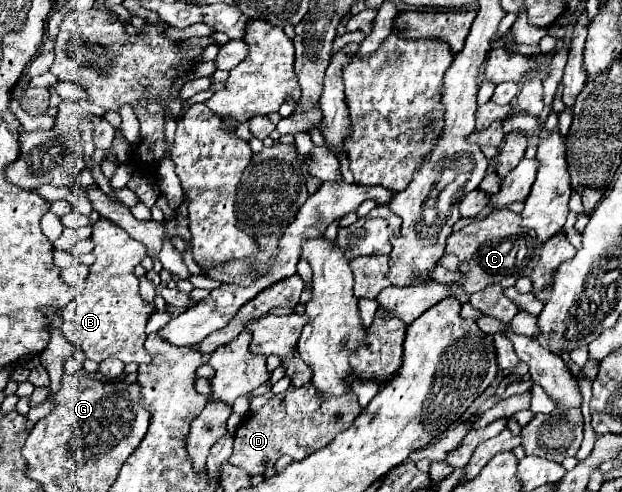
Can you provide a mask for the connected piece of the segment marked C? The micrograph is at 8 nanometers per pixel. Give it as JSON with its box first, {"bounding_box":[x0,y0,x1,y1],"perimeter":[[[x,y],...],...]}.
{"bounding_box":[445,209,541,295],"perimeter":[[[501,209],[501,211],[493,211],[483,219],[471,221],[463,229],[453,231],[447,237],[445,255],[451,253],[459,259],[459,263],[467,261],[469,265],[465,271],[457,269],[461,273],[461,279],[457,281],[457,285],[463,287],[465,293],[471,295],[493,283],[499,283],[503,289],[513,287],[519,277],[527,275],[535,267],[535,261],[539,261],[541,243],[537,241],[535,231],[523,229],[519,223],[521,223],[521,217],[517,213],[509,209]]]}

